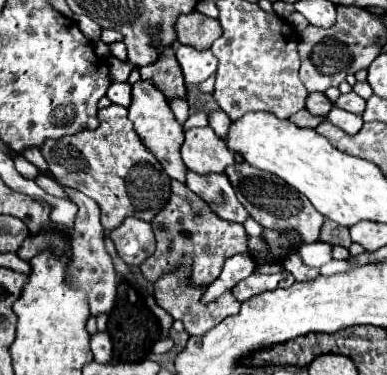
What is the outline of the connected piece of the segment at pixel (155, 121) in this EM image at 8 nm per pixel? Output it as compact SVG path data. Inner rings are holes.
M139 80L133 84L133 102L129 106L129 120L135 126L135 132L139 134L143 146L155 154L161 168L167 172L169 178L185 182L187 168L183 168L181 160L181 144L183 144L183 126L175 120L167 98L153 86L147 84L147 80Z

